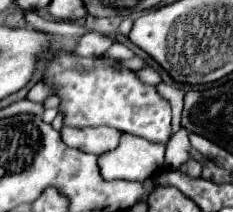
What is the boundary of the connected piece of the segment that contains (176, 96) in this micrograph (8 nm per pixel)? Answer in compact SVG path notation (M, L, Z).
M164 82L156 86L158 93L172 106L172 134L176 134L180 130L180 114L182 114L182 98L184 92L172 84L164 84Z

